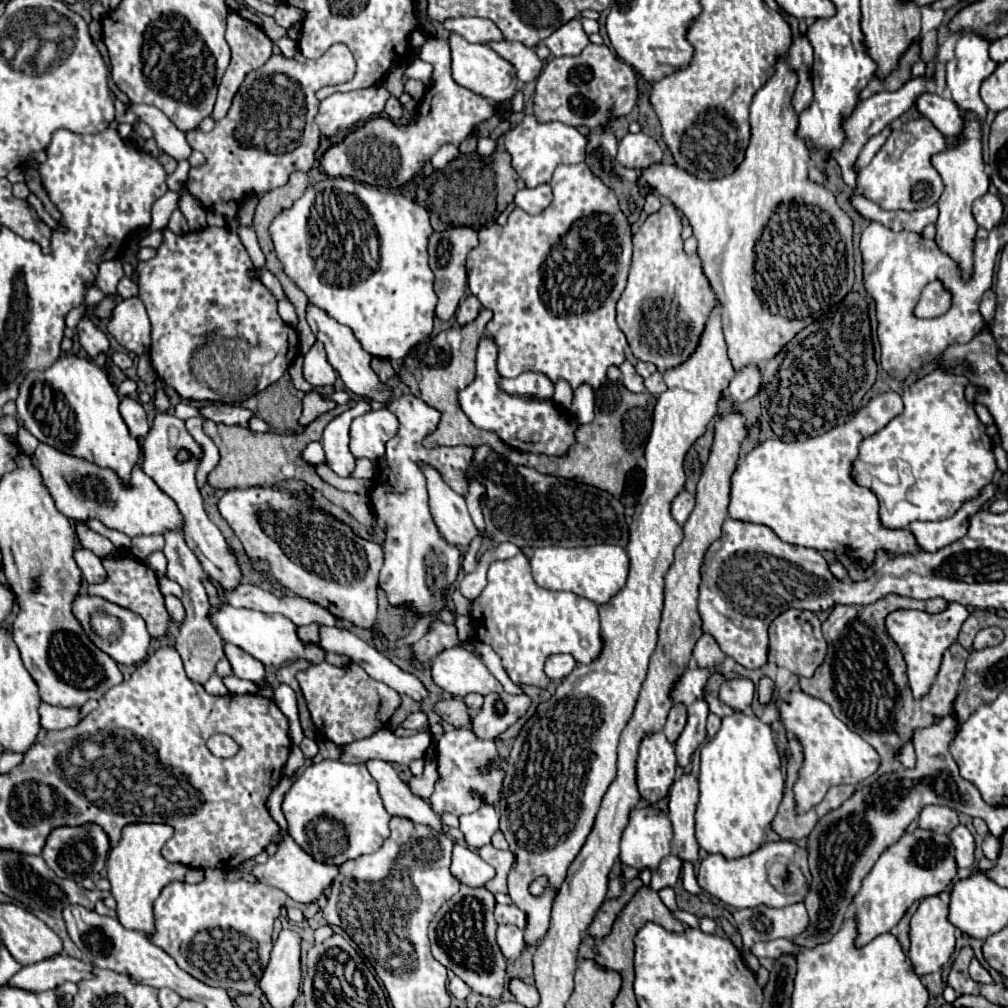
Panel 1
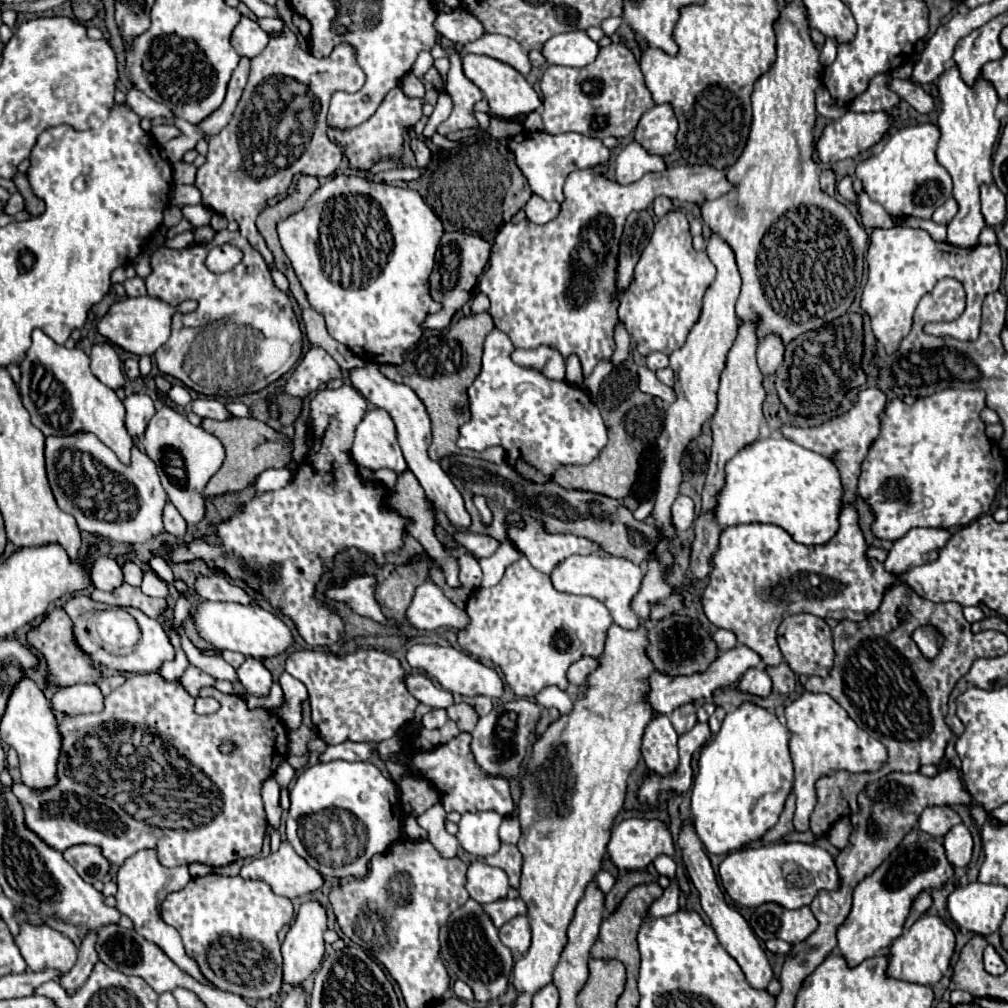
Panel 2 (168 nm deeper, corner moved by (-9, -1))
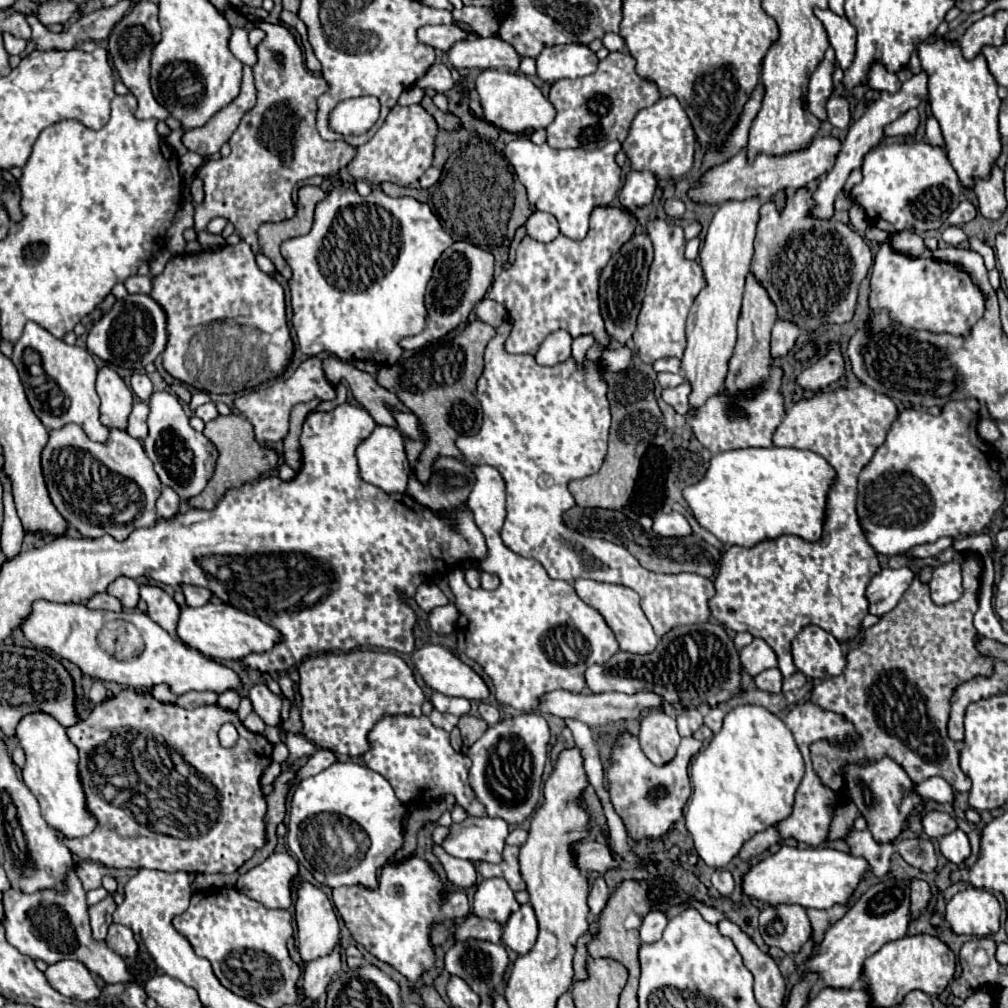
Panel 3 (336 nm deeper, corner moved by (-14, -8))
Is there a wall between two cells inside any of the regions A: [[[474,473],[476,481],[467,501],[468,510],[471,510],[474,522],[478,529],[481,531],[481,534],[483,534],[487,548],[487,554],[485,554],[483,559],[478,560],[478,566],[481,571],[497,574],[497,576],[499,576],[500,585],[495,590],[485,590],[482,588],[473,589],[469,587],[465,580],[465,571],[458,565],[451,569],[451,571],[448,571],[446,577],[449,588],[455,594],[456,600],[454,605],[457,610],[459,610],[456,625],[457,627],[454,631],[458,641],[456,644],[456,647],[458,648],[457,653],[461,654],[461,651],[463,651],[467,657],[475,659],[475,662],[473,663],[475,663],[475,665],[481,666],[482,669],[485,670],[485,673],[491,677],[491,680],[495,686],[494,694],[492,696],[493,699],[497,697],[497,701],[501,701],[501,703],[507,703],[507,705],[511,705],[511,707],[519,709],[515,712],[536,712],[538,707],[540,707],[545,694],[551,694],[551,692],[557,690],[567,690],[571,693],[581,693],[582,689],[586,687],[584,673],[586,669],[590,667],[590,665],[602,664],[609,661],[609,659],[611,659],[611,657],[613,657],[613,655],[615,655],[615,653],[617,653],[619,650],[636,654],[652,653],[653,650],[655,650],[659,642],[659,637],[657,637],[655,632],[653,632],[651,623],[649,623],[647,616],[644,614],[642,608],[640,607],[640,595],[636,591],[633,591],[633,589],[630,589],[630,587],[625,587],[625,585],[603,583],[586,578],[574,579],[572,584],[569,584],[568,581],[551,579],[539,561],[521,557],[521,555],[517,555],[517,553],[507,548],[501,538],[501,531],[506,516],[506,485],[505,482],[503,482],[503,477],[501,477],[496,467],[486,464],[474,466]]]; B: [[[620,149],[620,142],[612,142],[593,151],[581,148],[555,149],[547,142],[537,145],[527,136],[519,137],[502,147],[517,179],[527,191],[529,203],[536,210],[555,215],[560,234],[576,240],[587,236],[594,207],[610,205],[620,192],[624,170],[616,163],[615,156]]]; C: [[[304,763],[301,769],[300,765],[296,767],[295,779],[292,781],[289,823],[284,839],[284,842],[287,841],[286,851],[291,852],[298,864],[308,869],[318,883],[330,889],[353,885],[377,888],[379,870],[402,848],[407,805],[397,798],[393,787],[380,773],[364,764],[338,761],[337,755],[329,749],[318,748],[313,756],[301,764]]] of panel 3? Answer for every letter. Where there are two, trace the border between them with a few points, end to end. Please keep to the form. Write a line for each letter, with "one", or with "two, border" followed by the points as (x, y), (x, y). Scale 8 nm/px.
A: two, border (572, 584), (574, 592), (602, 616), (616, 638), (620, 649)
B: one
C: two, border (337, 760), (316, 774), (303, 778), (293, 787)

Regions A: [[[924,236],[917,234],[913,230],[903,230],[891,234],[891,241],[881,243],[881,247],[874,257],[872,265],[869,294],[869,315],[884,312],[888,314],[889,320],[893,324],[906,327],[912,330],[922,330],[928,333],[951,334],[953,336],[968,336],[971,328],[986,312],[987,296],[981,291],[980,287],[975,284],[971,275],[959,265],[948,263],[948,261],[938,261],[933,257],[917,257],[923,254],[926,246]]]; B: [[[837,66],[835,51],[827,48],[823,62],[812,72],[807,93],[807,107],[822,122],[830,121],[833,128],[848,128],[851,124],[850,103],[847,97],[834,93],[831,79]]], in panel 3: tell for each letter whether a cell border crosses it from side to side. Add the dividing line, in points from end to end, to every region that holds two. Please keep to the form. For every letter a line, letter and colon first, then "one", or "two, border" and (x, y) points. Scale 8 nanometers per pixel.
A: two, border (890, 242), (897, 250), (906, 251), (912, 257)
B: two, border (834, 93), (827, 98), (823, 105), (826, 118)

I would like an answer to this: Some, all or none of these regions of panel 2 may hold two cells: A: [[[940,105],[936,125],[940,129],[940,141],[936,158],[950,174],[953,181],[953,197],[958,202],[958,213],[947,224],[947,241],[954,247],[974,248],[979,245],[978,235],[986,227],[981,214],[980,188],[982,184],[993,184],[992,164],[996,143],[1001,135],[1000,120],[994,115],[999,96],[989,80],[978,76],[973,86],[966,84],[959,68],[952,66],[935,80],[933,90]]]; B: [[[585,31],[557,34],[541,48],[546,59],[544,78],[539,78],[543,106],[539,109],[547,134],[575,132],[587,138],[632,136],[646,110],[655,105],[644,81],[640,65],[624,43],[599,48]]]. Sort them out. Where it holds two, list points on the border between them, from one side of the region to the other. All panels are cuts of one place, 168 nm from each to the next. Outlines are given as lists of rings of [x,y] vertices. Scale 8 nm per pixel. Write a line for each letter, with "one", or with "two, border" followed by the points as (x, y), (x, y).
A: one
B: two, border (599, 48), (595, 60), (580, 67), (549, 64), (544, 66)

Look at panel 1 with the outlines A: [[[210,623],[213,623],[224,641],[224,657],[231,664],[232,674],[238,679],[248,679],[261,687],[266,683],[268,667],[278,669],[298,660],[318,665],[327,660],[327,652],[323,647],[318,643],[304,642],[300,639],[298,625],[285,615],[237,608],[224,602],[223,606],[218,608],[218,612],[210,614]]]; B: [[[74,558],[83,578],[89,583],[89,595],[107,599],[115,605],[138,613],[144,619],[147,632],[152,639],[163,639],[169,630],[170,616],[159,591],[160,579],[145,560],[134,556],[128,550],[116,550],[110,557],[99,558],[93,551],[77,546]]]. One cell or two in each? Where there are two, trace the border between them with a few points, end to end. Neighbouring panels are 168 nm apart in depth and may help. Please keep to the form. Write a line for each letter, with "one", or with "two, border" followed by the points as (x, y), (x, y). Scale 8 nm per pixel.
A: two, border (224, 642), (231, 642), (240, 647), (267, 667)
B: two, border (102, 558), (101, 563), (105, 571), (105, 577), (100, 582), (89, 584)

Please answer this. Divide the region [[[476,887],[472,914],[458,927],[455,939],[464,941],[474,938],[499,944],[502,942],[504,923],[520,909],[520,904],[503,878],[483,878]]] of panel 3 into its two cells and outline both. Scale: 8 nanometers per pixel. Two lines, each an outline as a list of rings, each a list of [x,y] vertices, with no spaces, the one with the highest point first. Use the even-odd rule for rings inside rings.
[[[483,878],[476,885],[471,913],[484,919],[492,919],[504,924],[511,914],[520,909],[520,904],[515,900],[514,892],[503,878]]]
[[[471,914],[458,927],[455,939],[464,941],[469,938],[491,941],[492,943],[502,942],[504,924],[492,919],[484,919]]]

